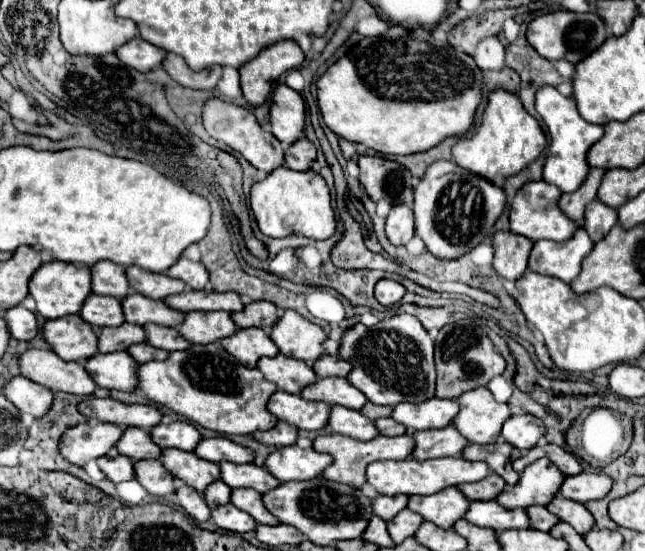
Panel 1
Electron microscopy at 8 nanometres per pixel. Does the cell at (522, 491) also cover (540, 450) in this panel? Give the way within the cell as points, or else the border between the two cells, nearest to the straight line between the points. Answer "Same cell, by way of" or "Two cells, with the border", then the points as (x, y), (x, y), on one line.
Two cells, with the border (520, 473), (537, 460), (547, 457), (553, 461), (553, 464), (566, 477)

